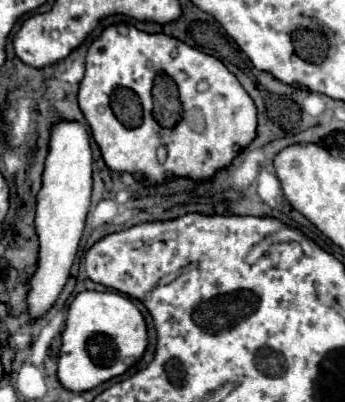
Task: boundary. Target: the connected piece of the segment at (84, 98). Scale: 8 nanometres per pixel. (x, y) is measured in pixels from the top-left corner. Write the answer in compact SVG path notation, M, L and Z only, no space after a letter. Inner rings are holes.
M112 24L106 26L102 34L92 40L84 62L86 62L86 72L77 94L78 105L88 126L92 126L92 136L100 146L102 158L106 158L108 168L116 172L128 172L134 178L144 180L146 184L160 184L174 176L210 178L218 168L228 166L232 158L242 150L242 146L248 146L256 138L256 106L248 96L248 92L242 88L242 84L236 80L236 76L232 76L232 72L226 72L226 66L218 58L204 54L202 50L192 48L172 36L166 36L162 32L148 34L132 24ZM152 80L154 80L154 116L162 126L152 116ZM160 146L164 146L168 154L164 162L158 160Z

